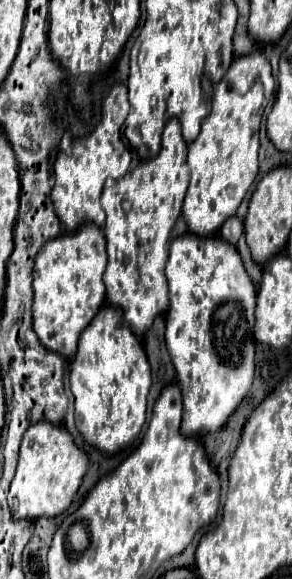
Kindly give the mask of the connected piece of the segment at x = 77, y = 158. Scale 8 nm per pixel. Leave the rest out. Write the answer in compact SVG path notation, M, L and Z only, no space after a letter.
M117 82L117 84L113 84L111 92L103 100L101 118L95 124L95 128L91 130L91 134L87 134L83 138L73 138L69 154L63 150L57 152L55 164L53 164L55 186L51 190L51 200L53 200L55 214L59 216L61 224L67 230L75 230L79 224L83 224L87 220L103 228L105 214L99 204L103 182L109 176L113 176L113 178L123 176L131 166L131 150L123 144L123 138L121 138L121 126L123 126L123 120L127 118L127 114L129 114L127 86L123 82Z

